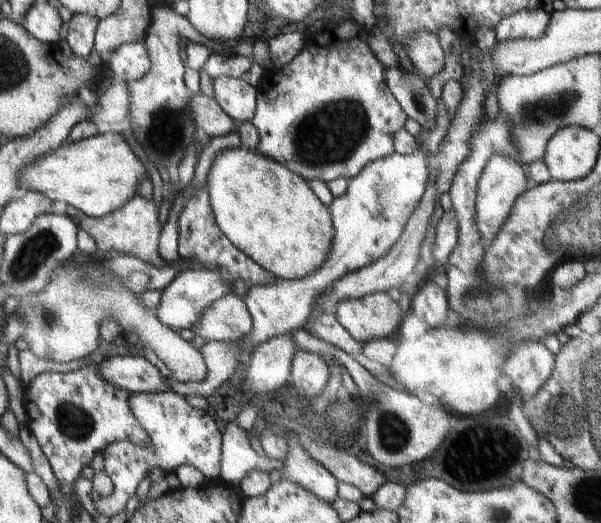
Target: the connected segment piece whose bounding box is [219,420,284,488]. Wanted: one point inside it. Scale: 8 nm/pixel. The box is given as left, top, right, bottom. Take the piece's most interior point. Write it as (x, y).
(237, 456)

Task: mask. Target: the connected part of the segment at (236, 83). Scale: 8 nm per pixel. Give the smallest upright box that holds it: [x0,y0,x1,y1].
[212,77,257,124]

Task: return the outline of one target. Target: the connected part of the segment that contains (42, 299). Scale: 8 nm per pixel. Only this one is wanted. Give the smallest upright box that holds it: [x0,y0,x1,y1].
[16,258,208,382]

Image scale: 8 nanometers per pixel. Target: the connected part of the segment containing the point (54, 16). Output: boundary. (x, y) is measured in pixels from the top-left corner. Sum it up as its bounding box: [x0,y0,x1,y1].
[23,3,62,45]

